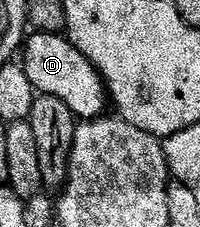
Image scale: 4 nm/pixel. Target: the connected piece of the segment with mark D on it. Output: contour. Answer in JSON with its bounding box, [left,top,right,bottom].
[22,32,110,118]

